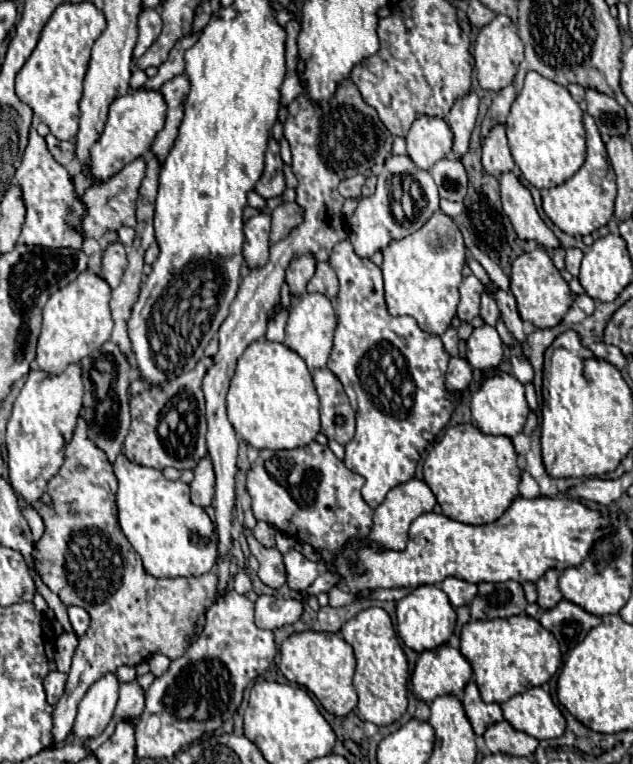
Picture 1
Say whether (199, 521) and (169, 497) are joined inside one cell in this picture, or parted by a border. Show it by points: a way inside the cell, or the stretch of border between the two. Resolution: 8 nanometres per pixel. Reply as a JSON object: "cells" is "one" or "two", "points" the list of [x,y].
{"cells":"one","points":[[184,508]]}

